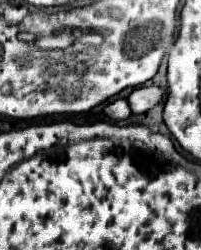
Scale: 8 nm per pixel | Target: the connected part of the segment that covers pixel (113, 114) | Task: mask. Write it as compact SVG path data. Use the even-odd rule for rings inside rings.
M115 99L113 103L109 103L105 107L105 115L109 119L115 119L115 121L121 121L121 119L127 119L131 115L131 107L127 103L127 99Z

